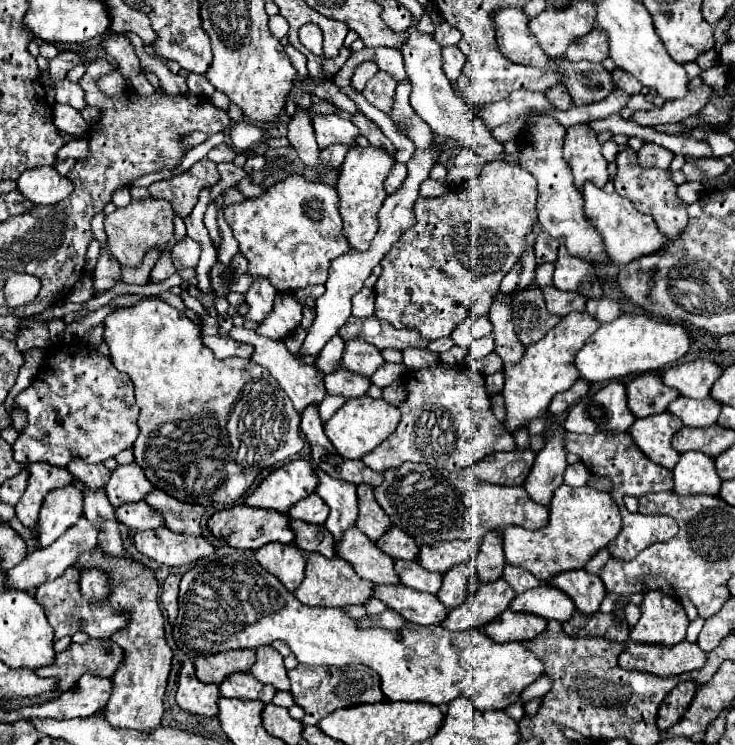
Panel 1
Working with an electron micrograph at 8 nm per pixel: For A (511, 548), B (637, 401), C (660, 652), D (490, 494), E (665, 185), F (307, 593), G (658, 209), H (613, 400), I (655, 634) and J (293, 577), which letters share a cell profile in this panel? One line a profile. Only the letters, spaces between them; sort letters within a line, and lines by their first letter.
A
B
C
D
E G
F
H
I
J

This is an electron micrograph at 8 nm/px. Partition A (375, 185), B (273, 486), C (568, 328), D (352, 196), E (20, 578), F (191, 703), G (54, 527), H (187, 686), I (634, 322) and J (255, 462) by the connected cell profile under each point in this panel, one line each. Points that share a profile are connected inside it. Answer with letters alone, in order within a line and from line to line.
A D
B
C
E
F H
G
I
J

